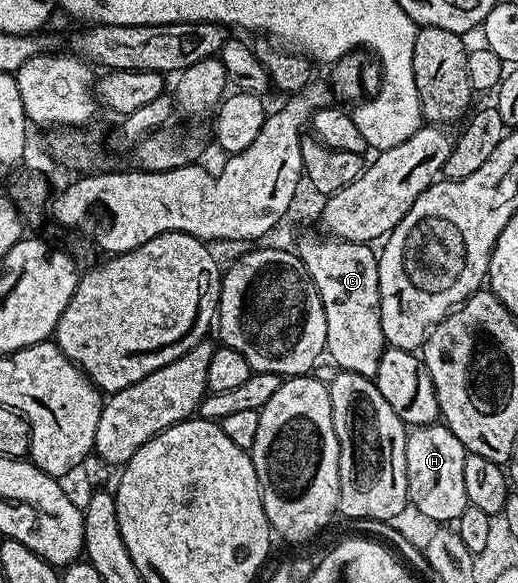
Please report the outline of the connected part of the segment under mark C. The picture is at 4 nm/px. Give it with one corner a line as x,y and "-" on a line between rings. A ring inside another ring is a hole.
330,235
301,237
295,245
297,256
319,291
323,315
327,315
327,357
337,364
338,370
373,379
387,342
381,326
378,254
371,250
368,244
337,240

